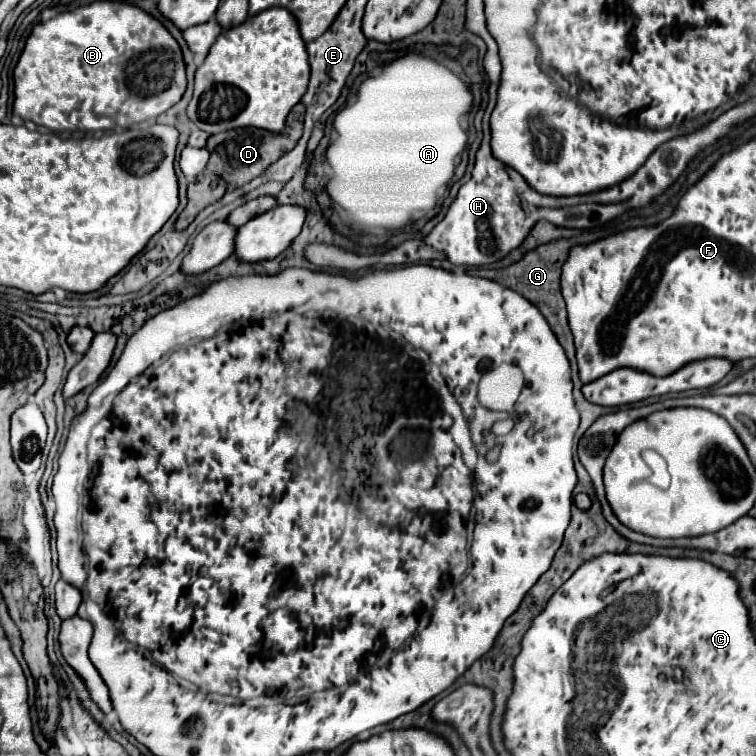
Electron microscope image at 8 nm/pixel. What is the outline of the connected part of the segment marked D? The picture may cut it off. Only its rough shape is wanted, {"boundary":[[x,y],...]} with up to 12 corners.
{"boundary":[[304,105],[272,133],[238,127],[208,139],[208,171],[240,187],[294,149]]}

